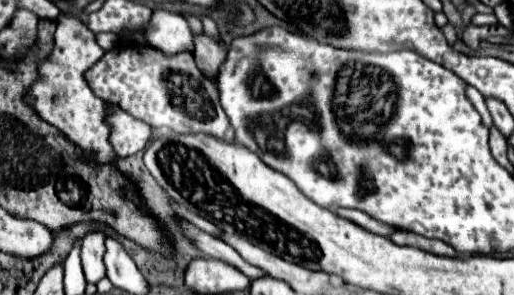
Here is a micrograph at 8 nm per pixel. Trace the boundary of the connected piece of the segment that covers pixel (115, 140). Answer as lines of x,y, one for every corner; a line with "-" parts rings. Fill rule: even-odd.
110,105
110,109
110,143
118,157
128,157
142,151
146,147
146,141
150,141
152,137
152,129
146,123
132,119
132,115
128,115
116,105

